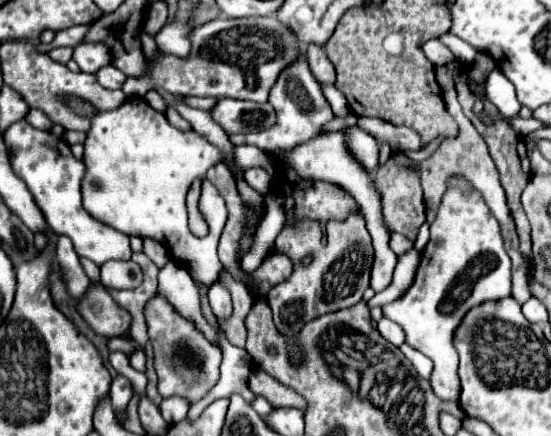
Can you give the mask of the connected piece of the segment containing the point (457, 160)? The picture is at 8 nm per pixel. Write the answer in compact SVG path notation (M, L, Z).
M441 65L436 68L436 79L443 90L443 98L446 108L451 111L453 119L459 123L459 135L455 141L443 141L437 151L425 159L423 163L413 163L411 159L407 159L405 155L395 155L395 161L401 163L401 165L411 165L415 167L419 173L421 173L421 185L423 185L423 197L426 207L426 221L431 224L437 215L437 207L441 203L441 197L443 193L447 191L447 181L451 177L463 177L467 179L477 191L481 191L481 195L485 197L485 203L489 205L491 213L495 215L495 219L499 221L501 225L501 233L503 233L503 239L505 239L505 249L509 253L509 257L513 259L513 297L519 301L519 303L525 303L527 299L531 299L531 291L529 291L529 273L525 271L525 263L521 259L521 253L519 253L519 237L517 237L517 231L515 231L515 221L511 217L511 211L507 207L507 199L505 199L505 191L499 183L499 173L497 173L497 167L487 151L487 145L485 141L481 139L481 135L477 133L477 129L471 125L471 121L463 115L461 111L461 105L457 101L457 91L455 91L455 81L447 75L445 65Z

